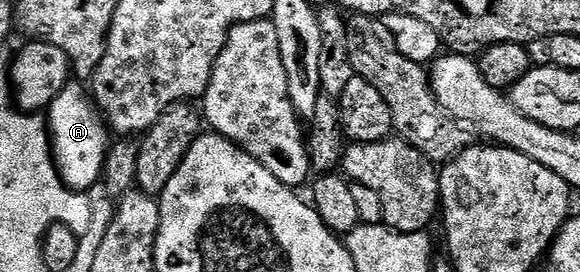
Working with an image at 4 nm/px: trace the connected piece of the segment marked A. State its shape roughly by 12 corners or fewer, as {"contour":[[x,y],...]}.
{"contour":[[68,82],[46,108],[52,158],[74,191],[101,182],[109,128]]}

